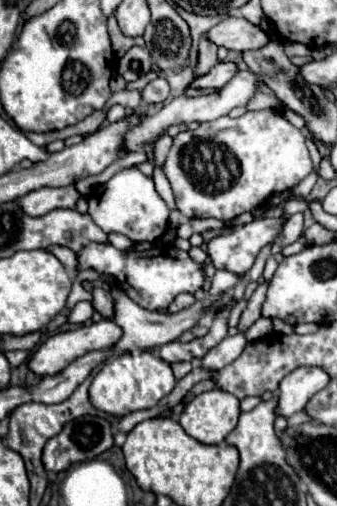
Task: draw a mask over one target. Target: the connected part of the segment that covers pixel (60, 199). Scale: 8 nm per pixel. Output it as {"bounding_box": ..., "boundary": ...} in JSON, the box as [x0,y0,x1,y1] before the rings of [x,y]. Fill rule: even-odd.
{"bounding_box":[19,186,81,216],"boundary":[[[45,186],[45,188],[33,190],[25,196],[21,196],[19,204],[21,204],[23,212],[29,216],[43,216],[57,208],[75,210],[79,198],[81,198],[81,194],[75,186],[63,186],[63,188]]]}

